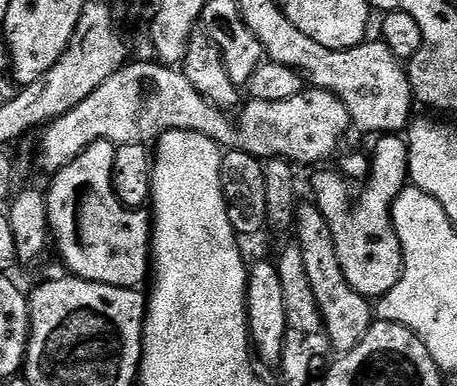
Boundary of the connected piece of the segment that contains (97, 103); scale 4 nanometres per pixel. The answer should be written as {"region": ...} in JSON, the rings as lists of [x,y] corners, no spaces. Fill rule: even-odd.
{"region":[[[150,59],[151,61],[135,61],[123,65],[113,75],[109,75],[109,79],[105,79],[105,83],[101,83],[101,87],[97,87],[97,91],[93,91],[89,95],[89,99],[85,99],[85,103],[77,103],[77,107],[73,107],[73,111],[69,111],[65,115],[61,115],[50,125],[42,130],[43,142],[39,145],[39,157],[43,160],[43,165],[50,171],[58,171],[64,169],[69,163],[73,163],[73,159],[77,159],[77,155],[81,155],[81,151],[85,151],[85,147],[89,147],[97,141],[111,141],[116,146],[124,145],[125,143],[141,143],[142,145],[151,145],[158,142],[159,138],[163,137],[166,133],[199,133],[204,139],[208,141],[216,141],[219,146],[226,147],[227,149],[240,149],[249,155],[260,159],[286,159],[292,163],[303,165],[315,165],[318,161],[323,161],[335,148],[339,145],[339,140],[347,133],[347,128],[352,128],[353,122],[350,114],[347,113],[346,107],[339,101],[334,93],[325,91],[324,89],[316,89],[314,87],[308,88],[297,95],[293,95],[289,99],[280,99],[276,102],[257,101],[254,99],[248,100],[248,105],[244,104],[238,110],[239,118],[234,121],[231,118],[232,114],[225,109],[218,109],[209,99],[205,99],[205,95],[201,95],[201,91],[197,91],[197,87],[193,87],[193,83],[189,83],[189,79],[178,68],[160,63],[158,60]]]}

